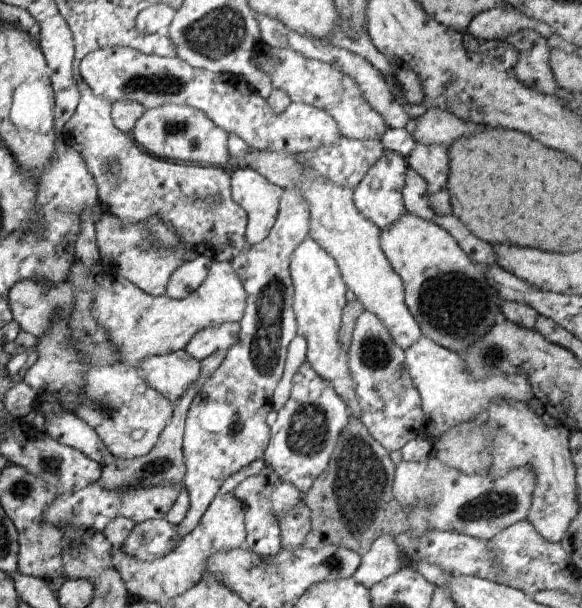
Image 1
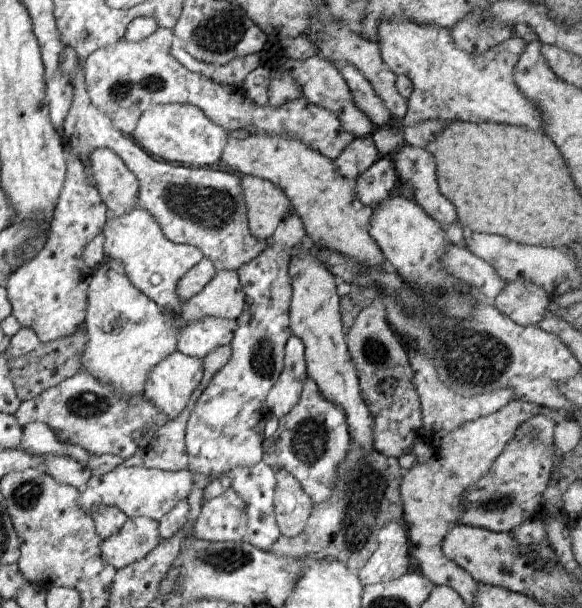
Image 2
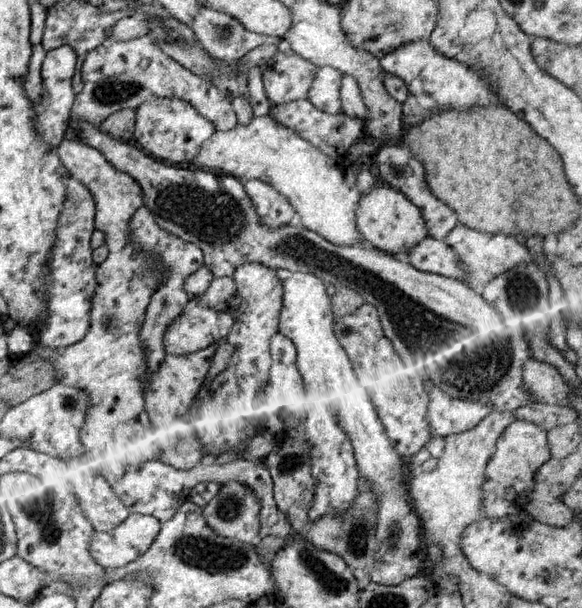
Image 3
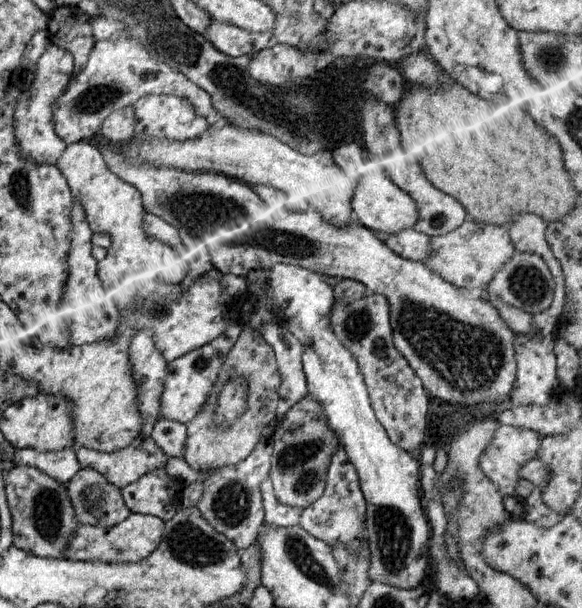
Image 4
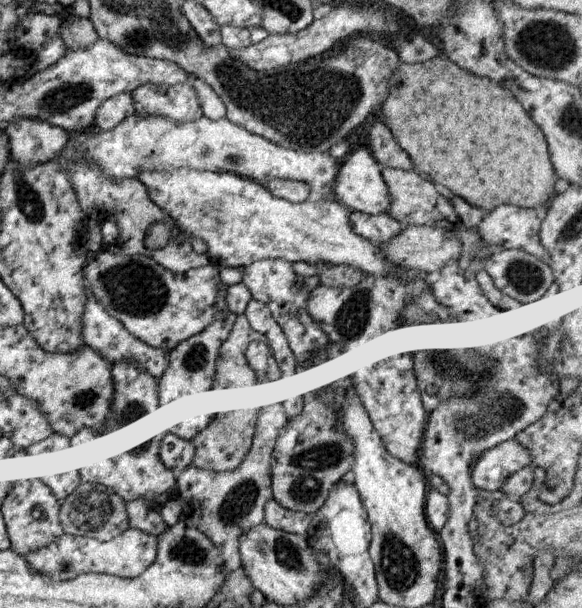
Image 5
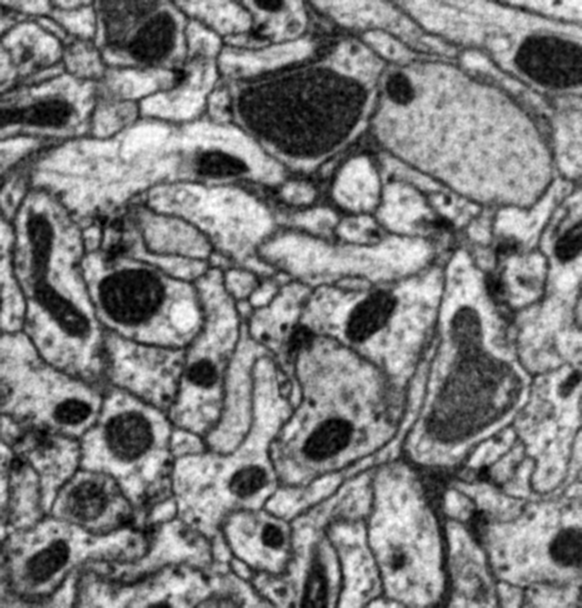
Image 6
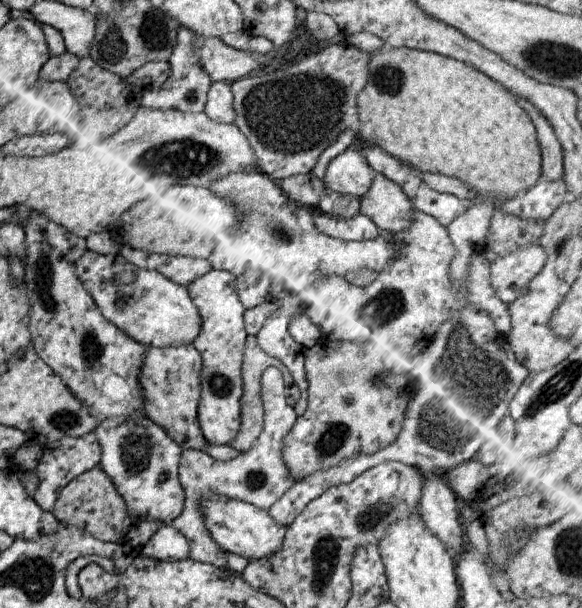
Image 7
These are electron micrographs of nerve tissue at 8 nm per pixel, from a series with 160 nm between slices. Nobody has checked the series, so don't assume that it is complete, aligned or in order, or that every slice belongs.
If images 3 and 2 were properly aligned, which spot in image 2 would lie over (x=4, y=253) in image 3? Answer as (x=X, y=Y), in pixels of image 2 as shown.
(x=7, y=252)

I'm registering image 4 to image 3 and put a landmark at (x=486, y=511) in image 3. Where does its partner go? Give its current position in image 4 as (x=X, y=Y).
(x=487, y=510)

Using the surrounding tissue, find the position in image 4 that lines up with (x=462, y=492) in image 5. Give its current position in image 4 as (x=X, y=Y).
(x=462, y=477)

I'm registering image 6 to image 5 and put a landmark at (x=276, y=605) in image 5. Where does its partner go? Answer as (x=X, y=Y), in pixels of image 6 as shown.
(x=273, y=593)

